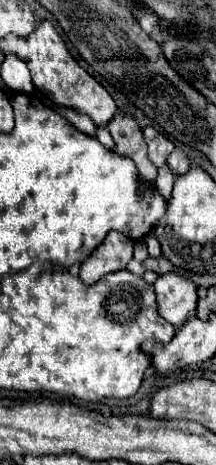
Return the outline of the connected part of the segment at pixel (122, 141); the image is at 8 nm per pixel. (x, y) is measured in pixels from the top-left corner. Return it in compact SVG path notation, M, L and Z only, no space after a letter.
M118 112L110 122L108 122L108 130L116 142L116 152L130 156L138 170L142 180L154 182L156 180L156 166L152 166L150 158L148 158L148 146L142 134L142 128L138 126L138 122L124 112Z

